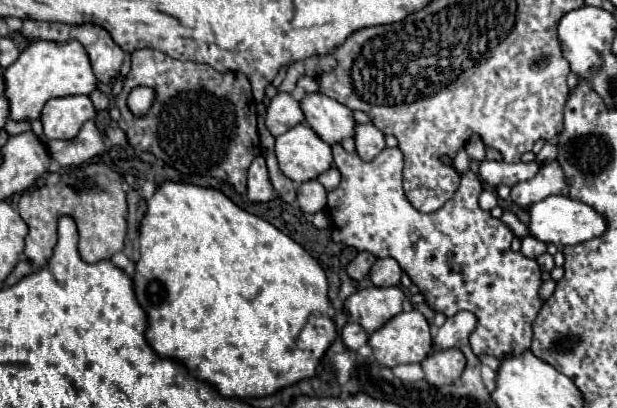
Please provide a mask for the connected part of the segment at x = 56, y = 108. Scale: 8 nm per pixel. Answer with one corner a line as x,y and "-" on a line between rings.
69,95
49,99
43,107
41,121
47,141
75,139
83,123
95,119
97,111
87,95

